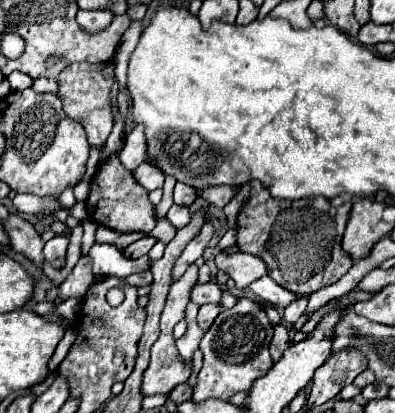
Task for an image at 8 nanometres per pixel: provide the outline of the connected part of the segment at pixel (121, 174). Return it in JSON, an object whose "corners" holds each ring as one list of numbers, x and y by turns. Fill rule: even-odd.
{"corners":[[118,154,110,156,98,168,98,172,92,180,92,190,86,200,86,206,88,206,88,216,92,220,96,220,96,224,108,226,122,234,126,234,126,232,148,234,156,226,156,214,154,214,154,206,148,200,148,192,134,180,132,172,120,164]]}

